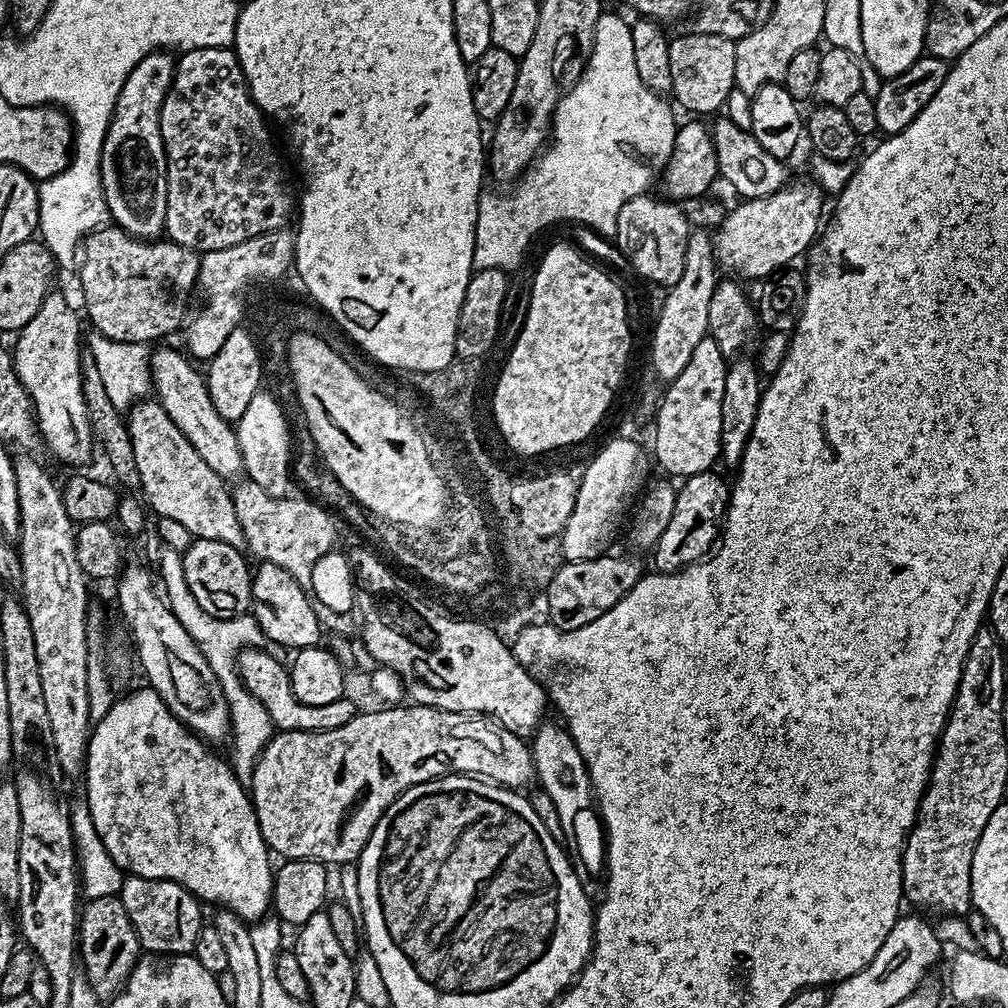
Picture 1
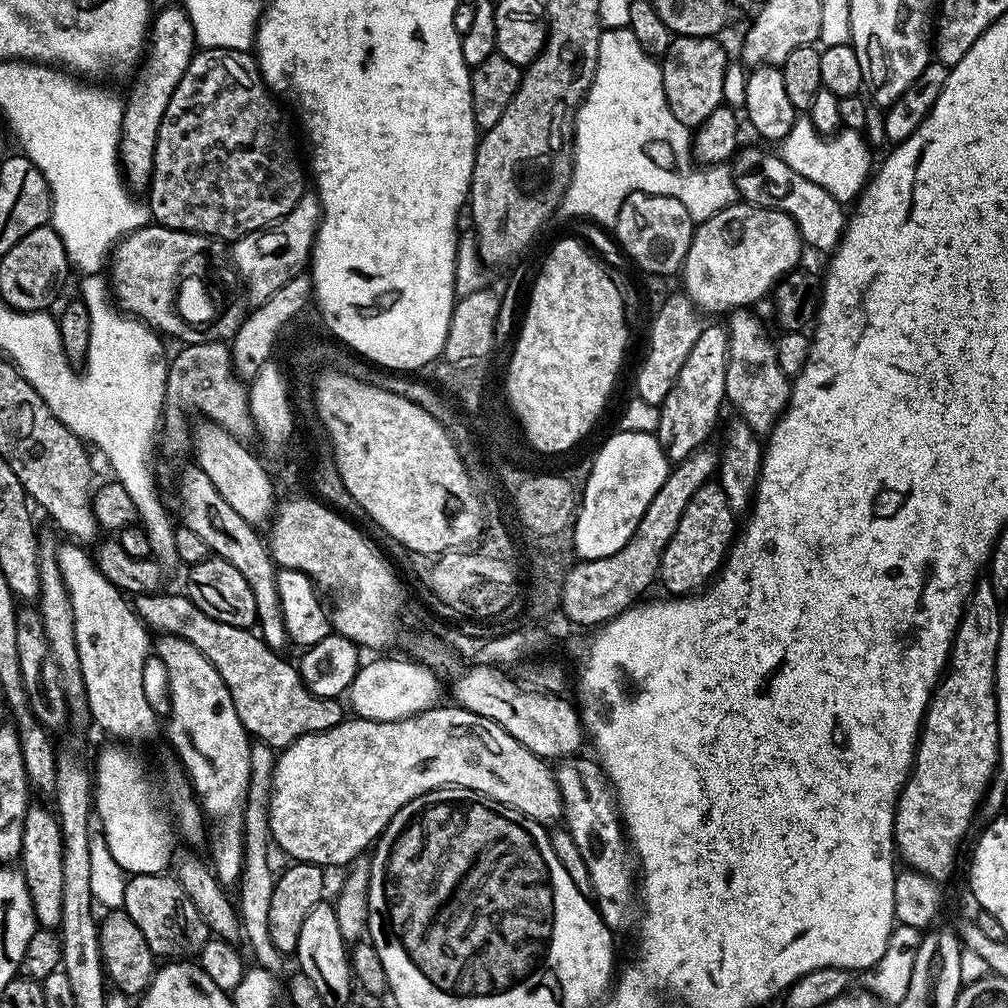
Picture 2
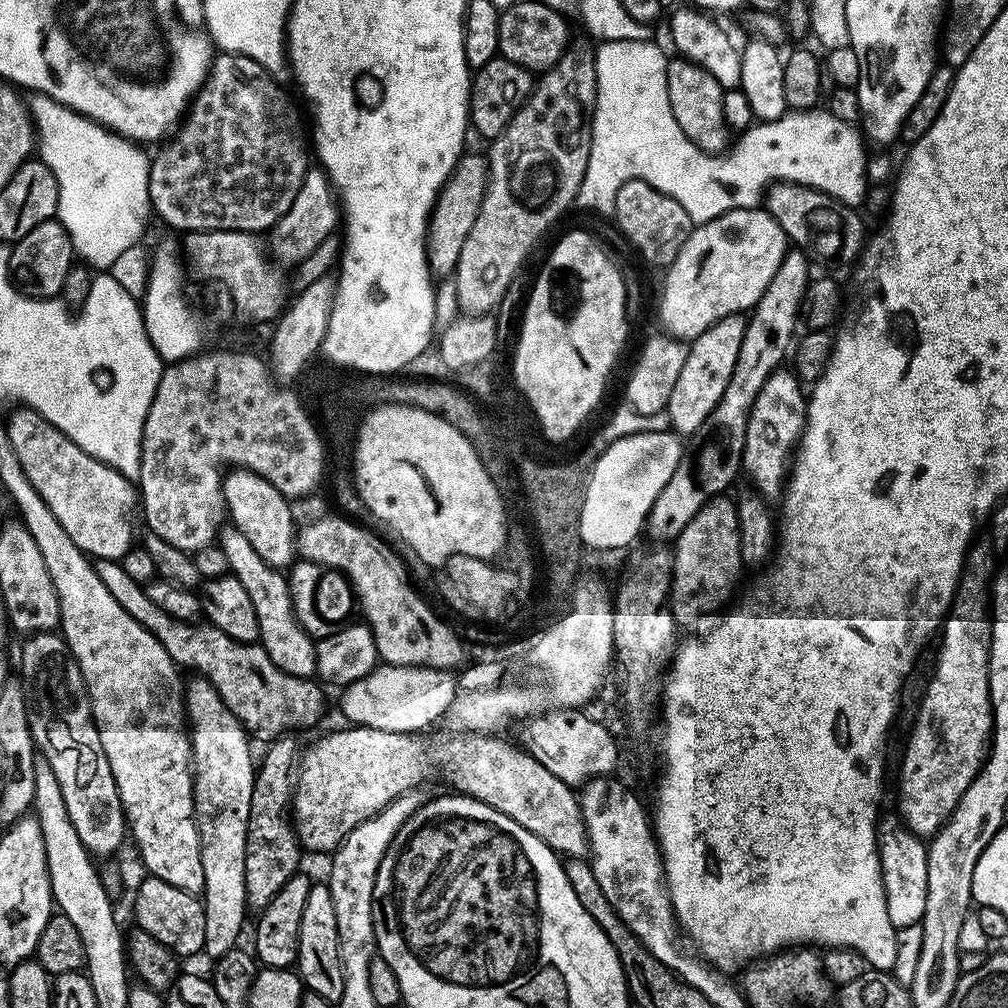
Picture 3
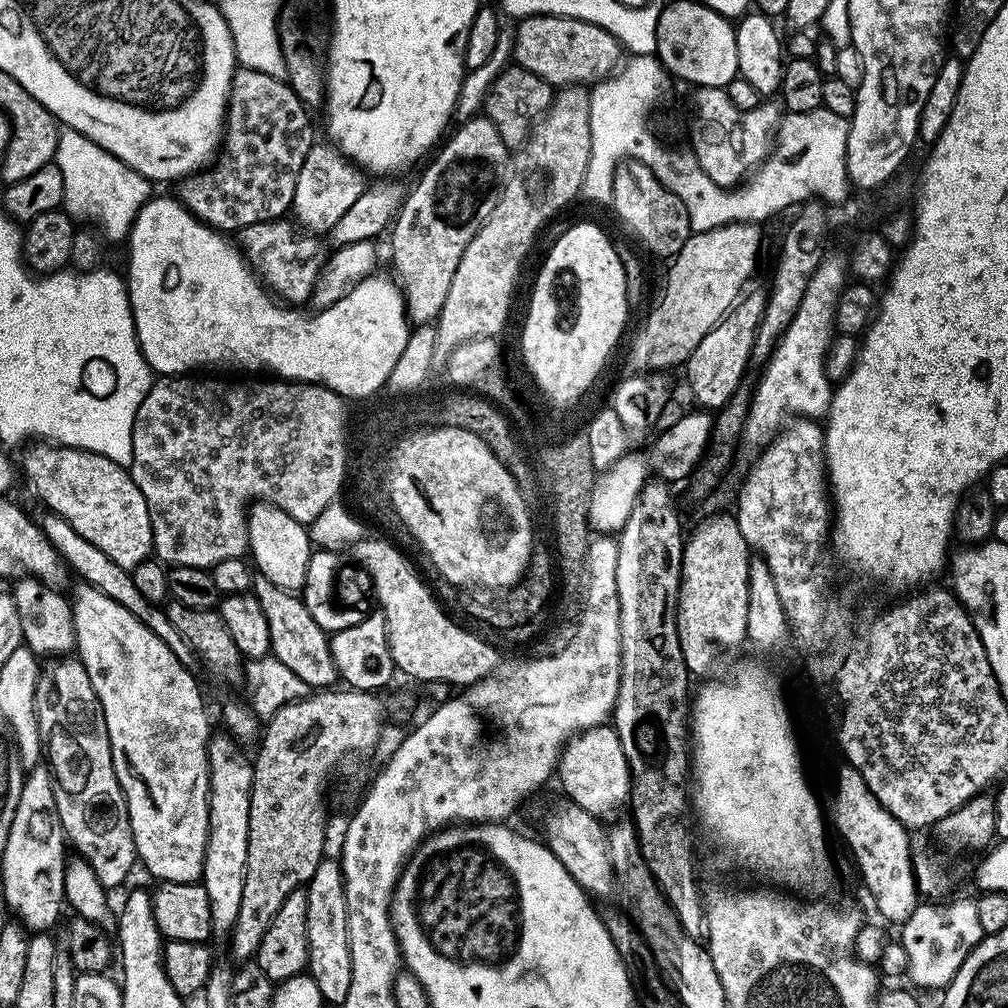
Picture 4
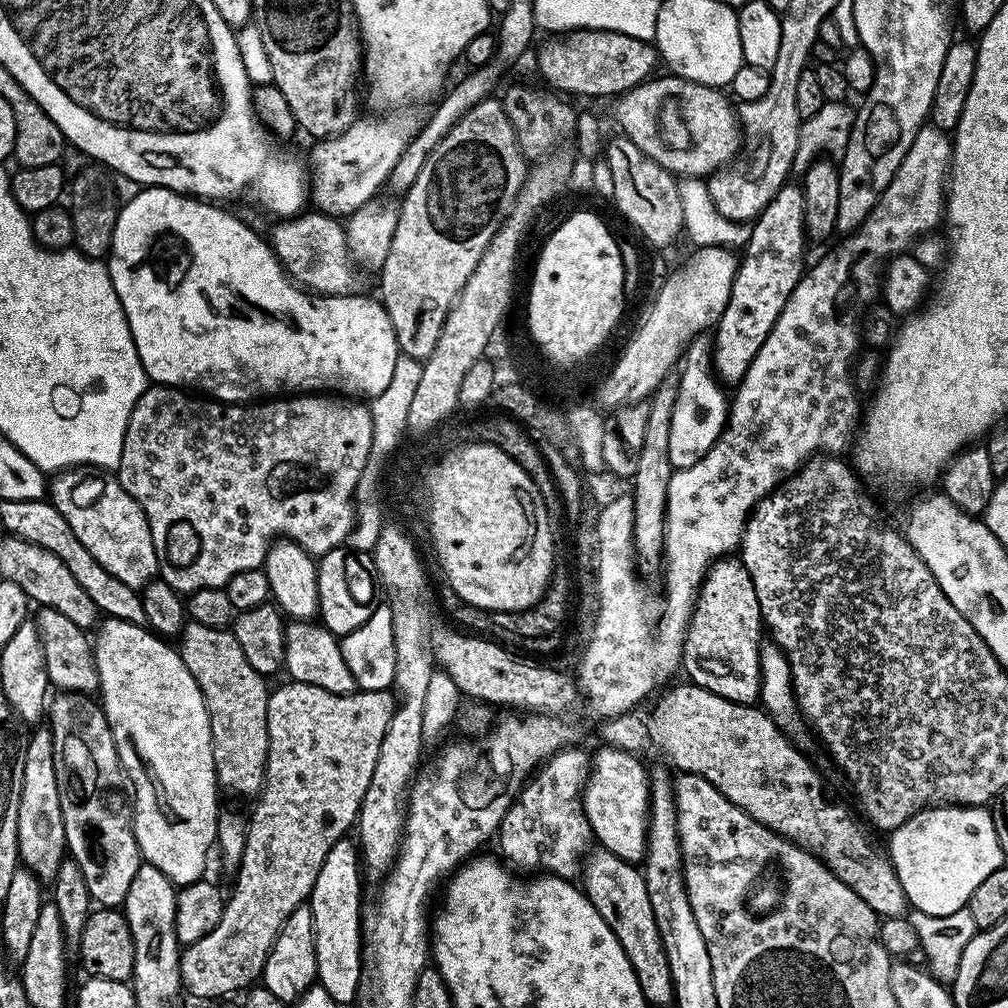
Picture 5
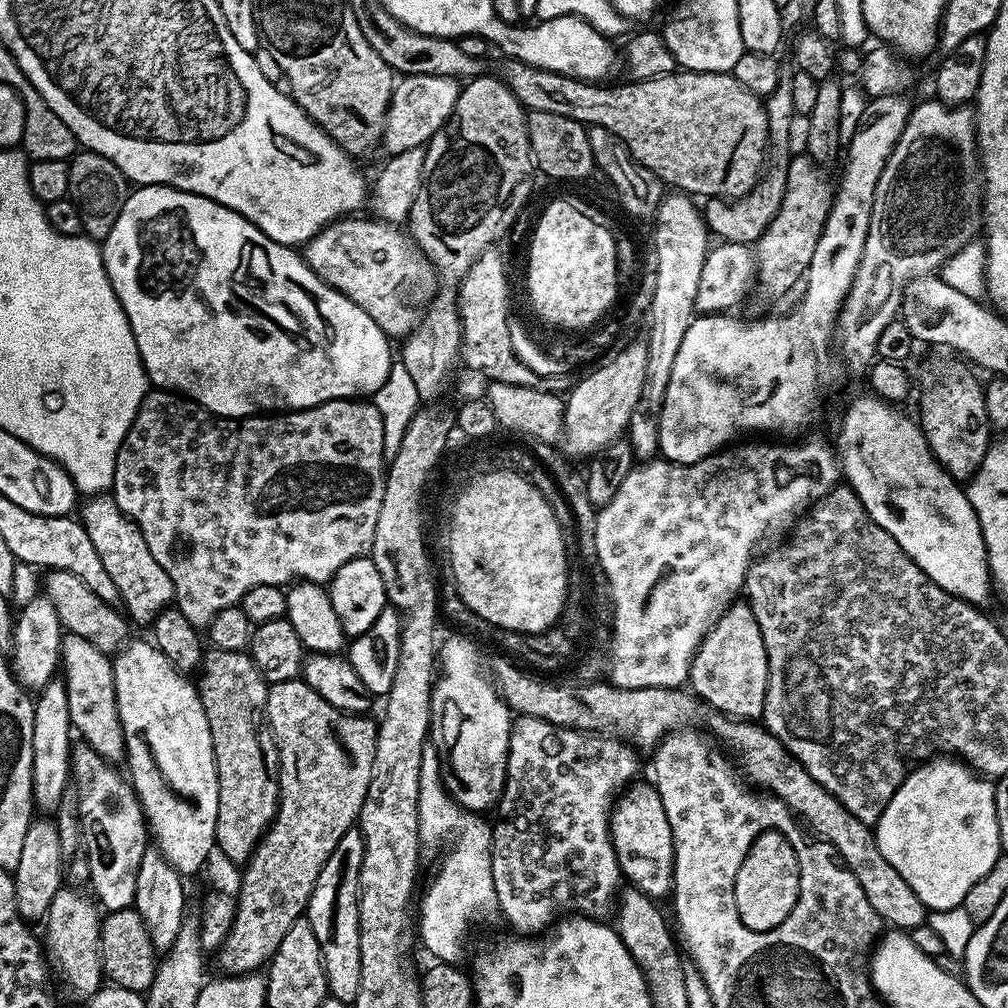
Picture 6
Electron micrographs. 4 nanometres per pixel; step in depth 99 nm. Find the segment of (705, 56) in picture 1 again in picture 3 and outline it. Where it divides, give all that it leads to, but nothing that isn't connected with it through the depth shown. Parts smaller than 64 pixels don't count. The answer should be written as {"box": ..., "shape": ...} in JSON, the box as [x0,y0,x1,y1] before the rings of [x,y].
{"box":[666,58,730,153],"shape":[[[672,58],[669,59],[666,70],[666,90],[670,94],[670,110],[674,114],[674,122],[682,126],[682,134],[686,134],[686,138],[690,138],[690,142],[694,142],[694,146],[698,146],[704,152],[723,153],[730,144],[730,129],[724,121],[725,89],[716,81],[714,74],[708,73],[701,64],[696,64],[692,60]]]}

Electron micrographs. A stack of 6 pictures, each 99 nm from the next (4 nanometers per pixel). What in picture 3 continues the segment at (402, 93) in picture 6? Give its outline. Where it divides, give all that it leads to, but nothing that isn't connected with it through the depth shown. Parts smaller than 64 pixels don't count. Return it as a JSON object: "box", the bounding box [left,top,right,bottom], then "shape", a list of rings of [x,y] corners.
{"box":[266,168,340,268],"shape":[[[310,168],[304,175],[302,186],[294,198],[294,205],[269,229],[266,244],[271,259],[281,267],[294,268],[300,261],[305,260],[326,240],[335,233],[340,222],[340,208],[335,191],[327,173],[320,168]]]}

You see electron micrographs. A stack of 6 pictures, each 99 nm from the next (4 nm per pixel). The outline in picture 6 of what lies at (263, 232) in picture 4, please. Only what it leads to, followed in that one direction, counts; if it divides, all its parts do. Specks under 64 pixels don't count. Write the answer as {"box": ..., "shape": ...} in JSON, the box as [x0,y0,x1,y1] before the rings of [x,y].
{"box":[303,218,440,338],"shape":[[[341,218],[333,220],[321,232],[314,234],[308,243],[303,245],[304,261],[314,270],[322,282],[338,290],[358,310],[366,310],[370,318],[374,318],[377,326],[389,338],[403,338],[410,335],[422,319],[422,313],[429,307],[430,301],[440,290],[440,279],[435,268],[412,243],[409,233],[395,223],[385,223],[377,218],[356,220],[360,218]]]}

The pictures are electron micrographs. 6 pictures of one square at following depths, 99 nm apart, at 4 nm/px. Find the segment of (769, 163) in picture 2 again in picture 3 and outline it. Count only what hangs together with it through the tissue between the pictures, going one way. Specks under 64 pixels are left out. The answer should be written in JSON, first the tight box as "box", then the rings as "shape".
{"box":[762,182,866,265],"shape":[[[777,182],[769,187],[762,204],[778,222],[778,226],[782,226],[789,241],[799,251],[807,252],[813,261],[851,265],[866,243],[866,231],[864,232],[864,224],[859,216],[861,213],[855,208],[839,204],[824,192],[801,184]]]}

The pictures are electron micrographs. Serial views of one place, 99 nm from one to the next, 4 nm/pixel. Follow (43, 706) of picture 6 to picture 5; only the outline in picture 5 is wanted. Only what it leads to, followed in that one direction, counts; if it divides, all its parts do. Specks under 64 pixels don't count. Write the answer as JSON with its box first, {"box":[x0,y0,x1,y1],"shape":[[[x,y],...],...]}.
{"box":[18,726,66,882],"shape":[[[47,726],[28,736],[26,758],[22,766],[22,802],[18,802],[18,846],[23,867],[41,882],[55,881],[58,866],[66,859],[62,802],[58,794],[58,774],[54,774],[54,742]]]}

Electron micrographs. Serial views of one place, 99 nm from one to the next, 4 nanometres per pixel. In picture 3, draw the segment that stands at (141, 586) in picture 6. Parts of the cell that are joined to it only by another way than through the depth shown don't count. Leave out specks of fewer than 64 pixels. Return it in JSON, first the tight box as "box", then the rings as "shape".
{"box":[6,406,138,560],"shape":[[[23,406],[15,409],[16,413],[6,420],[10,443],[14,445],[14,454],[18,454],[18,462],[22,462],[22,470],[26,470],[26,478],[30,478],[30,486],[42,494],[42,502],[50,506],[50,514],[62,522],[62,530],[70,534],[74,546],[83,550],[85,556],[96,560],[121,560],[134,546],[132,540],[132,515],[138,512],[138,488],[118,470],[103,464],[98,458],[86,454],[82,446],[78,446],[62,430],[58,430],[42,414],[32,408]]]}

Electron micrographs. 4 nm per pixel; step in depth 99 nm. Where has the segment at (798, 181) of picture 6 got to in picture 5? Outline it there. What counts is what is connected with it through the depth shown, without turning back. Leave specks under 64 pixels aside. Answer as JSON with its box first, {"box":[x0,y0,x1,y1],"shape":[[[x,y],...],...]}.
{"box":[710,182,806,386],"shape":[[[792,182],[785,183],[751,225],[752,233],[739,257],[730,298],[714,325],[716,341],[713,339],[710,344],[715,375],[728,386],[739,384],[746,370],[750,370],[754,354],[762,350],[762,342],[766,342],[770,330],[774,330],[774,322],[778,322],[786,298],[790,298],[806,271],[803,191]]]}

